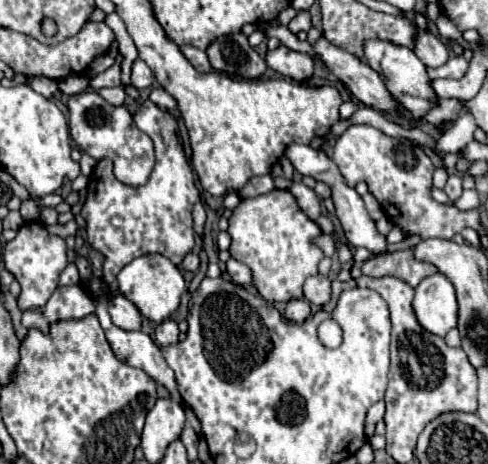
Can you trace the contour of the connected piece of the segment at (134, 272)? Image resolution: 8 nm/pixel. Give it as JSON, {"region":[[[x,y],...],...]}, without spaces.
{"region":[[[148,254],[148,256],[134,258],[130,264],[126,264],[120,270],[118,288],[128,300],[134,302],[134,306],[140,310],[142,316],[146,316],[152,322],[164,322],[180,306],[180,296],[186,290],[186,280],[180,268],[174,266],[166,256]]]}

